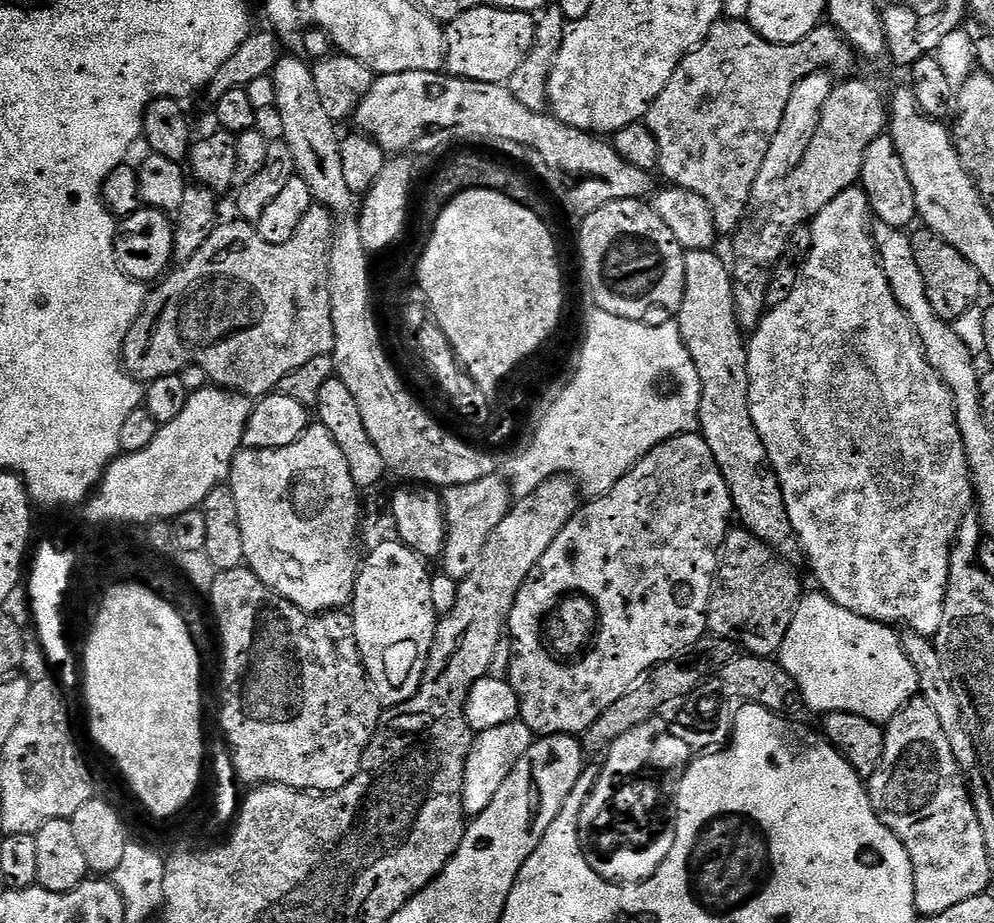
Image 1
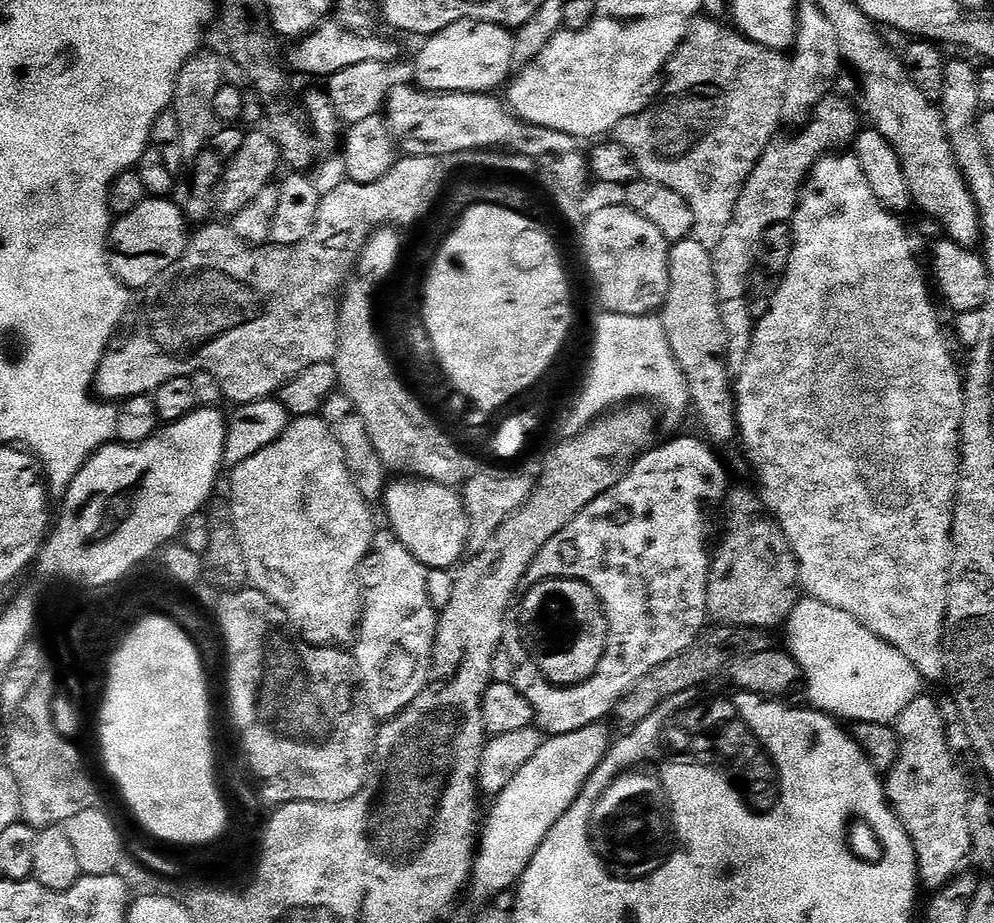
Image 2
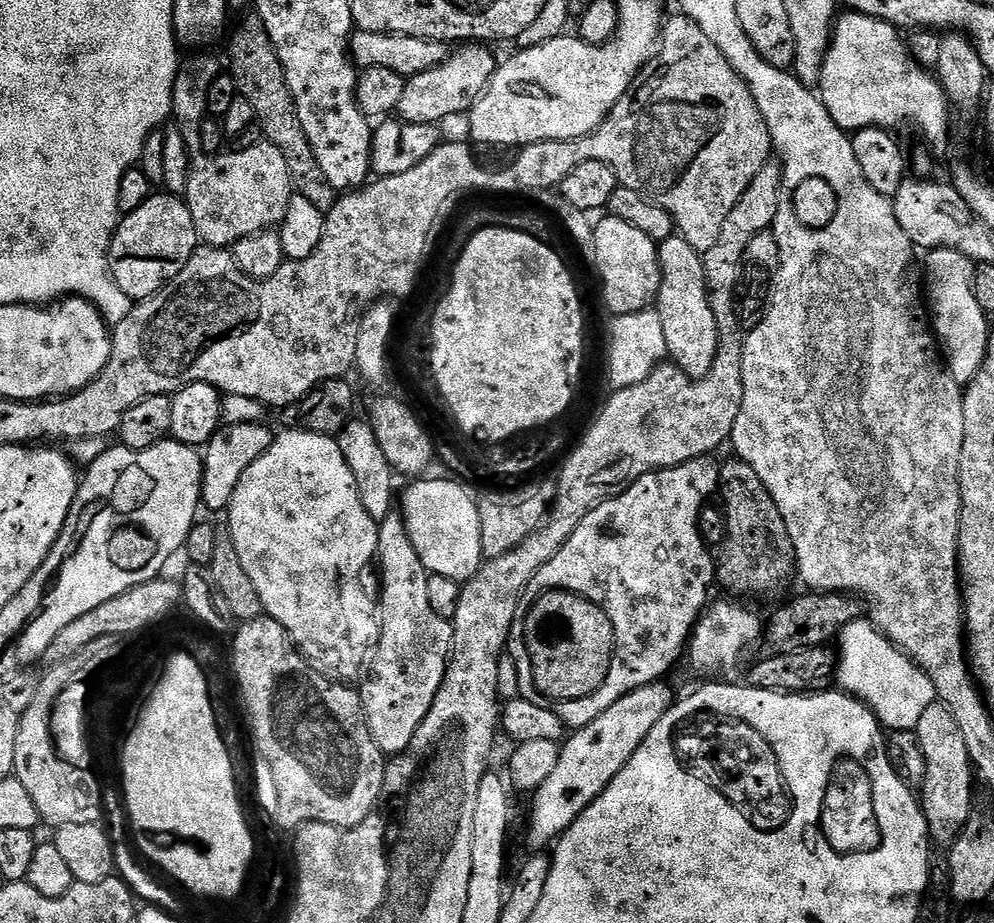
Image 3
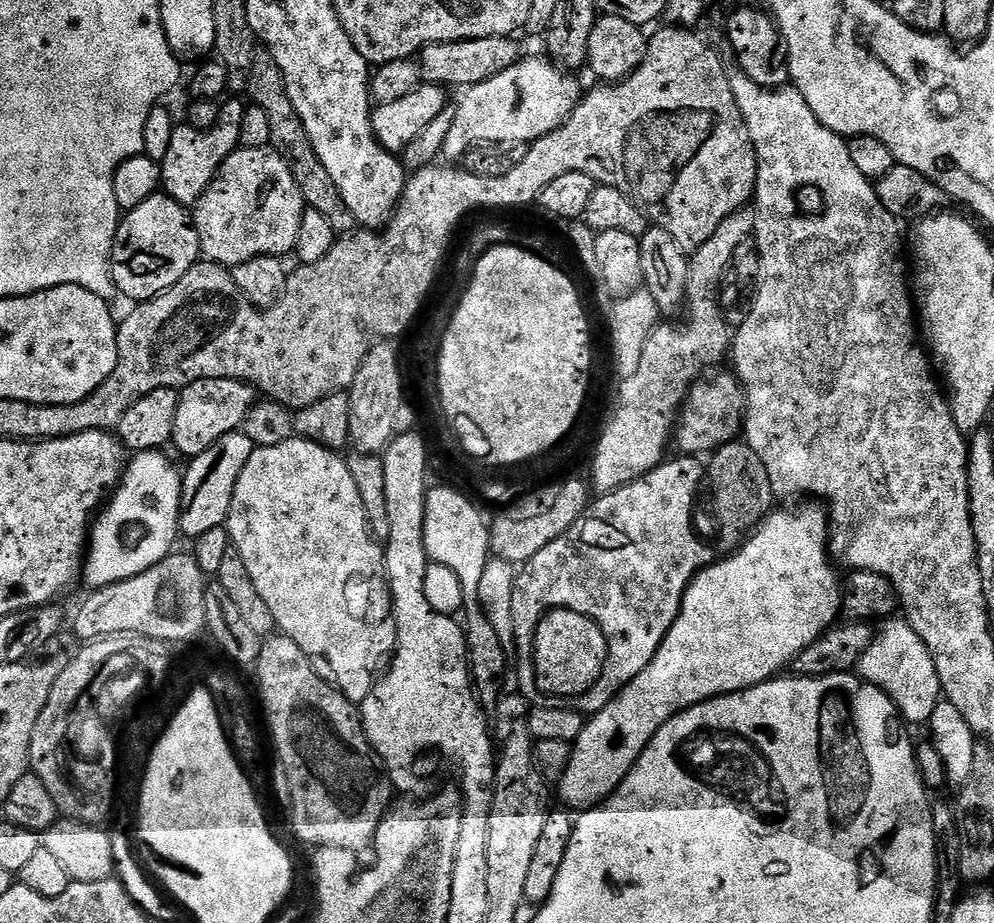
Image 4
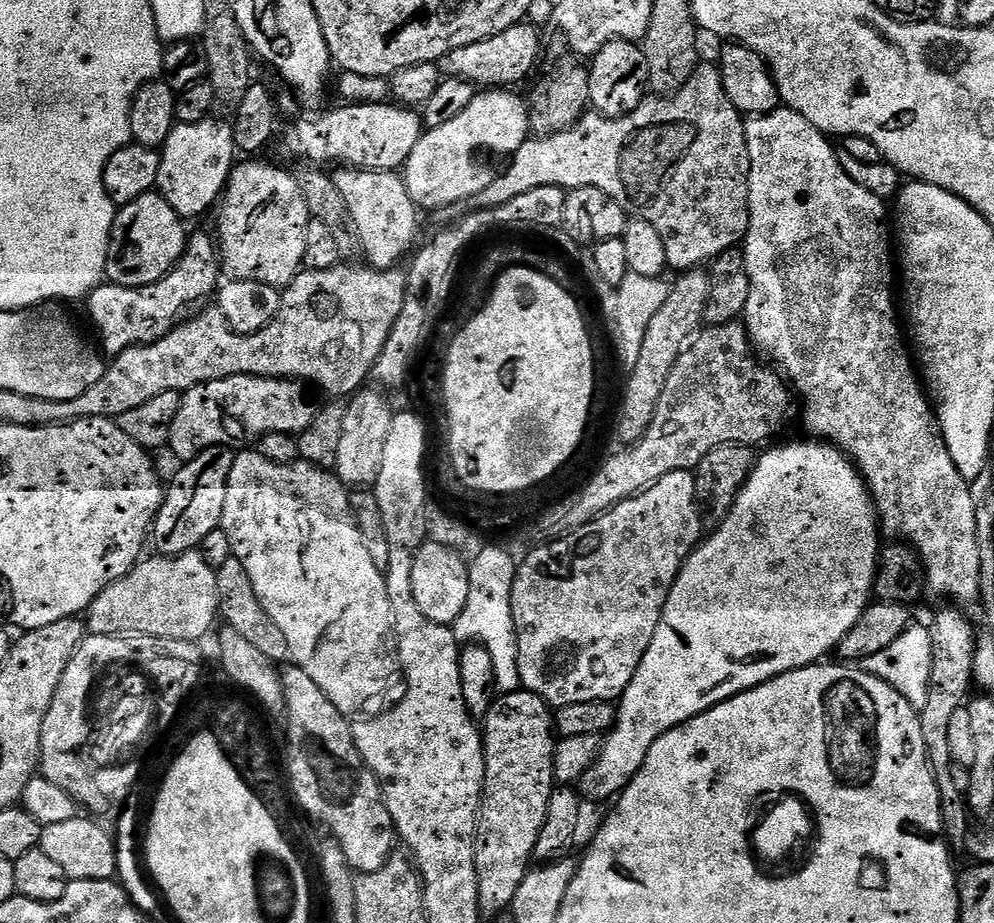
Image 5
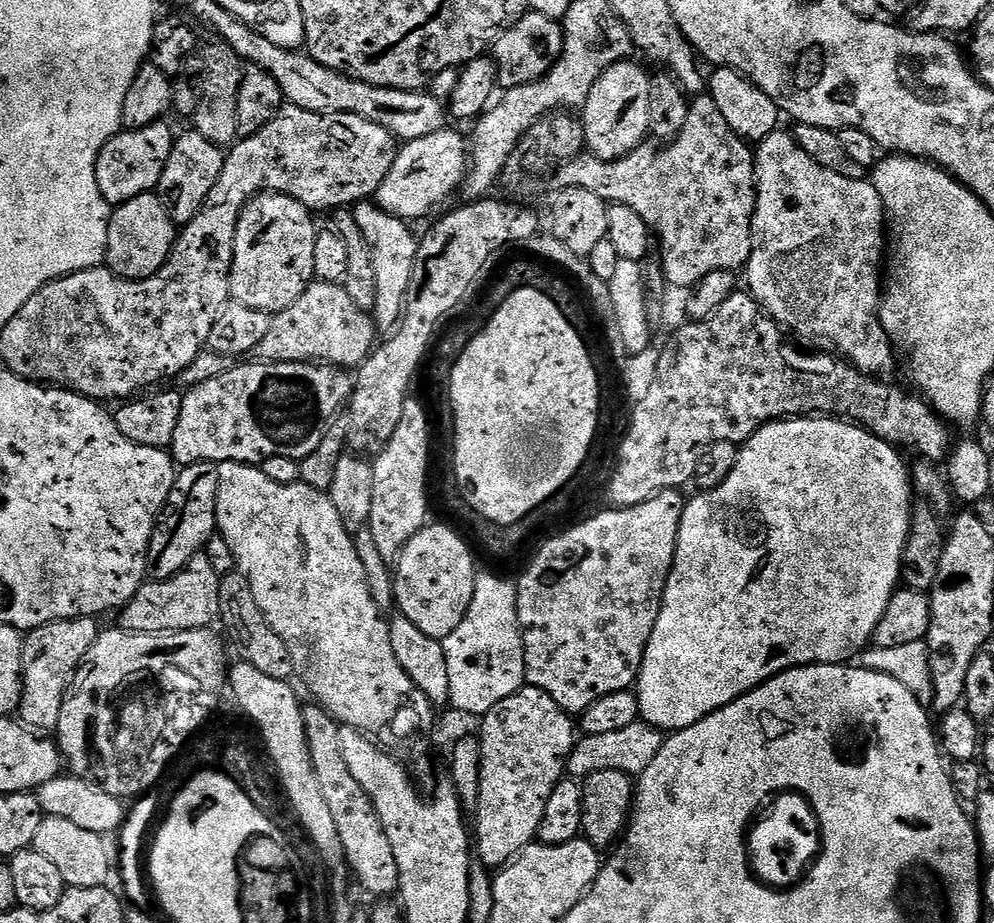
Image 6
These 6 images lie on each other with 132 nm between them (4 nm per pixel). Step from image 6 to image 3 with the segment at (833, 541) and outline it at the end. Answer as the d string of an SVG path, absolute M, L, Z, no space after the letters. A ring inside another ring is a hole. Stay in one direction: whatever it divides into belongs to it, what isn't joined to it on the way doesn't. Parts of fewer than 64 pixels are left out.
M724 598L728 600L720 600L711 605L701 616L700 621L696 624L695 630L692 631L692 639L688 641L686 649L686 664L693 668L696 672L701 672L704 678L716 678L719 672L728 672L731 668L736 668L744 660L744 654L748 647L755 642L756 639L761 639L762 633L765 631L766 624L760 616L752 608L743 608L740 604L735 604L735 599ZM667 683L647 684L614 702L602 718L594 718L590 726L575 729L563 741L560 749L560 761L546 782L537 788L532 800L532 817L528 820L529 849L544 850L557 838L563 836L569 826L578 819L601 794L614 782L618 770L634 758L634 750L642 746L646 734L663 716L669 715L672 704L672 692ZM572 736L572 737L571 737ZM549 843L549 844L548 844ZM548 844L548 845L547 845Z

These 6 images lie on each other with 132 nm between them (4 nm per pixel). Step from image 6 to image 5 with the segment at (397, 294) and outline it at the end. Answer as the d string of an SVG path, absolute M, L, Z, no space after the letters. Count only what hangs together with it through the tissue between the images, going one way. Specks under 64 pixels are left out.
M347 166L341 167L337 172L340 173L335 173L334 179L338 186L338 194L342 194L342 202L346 202L346 210L350 210L354 226L358 226L358 234L362 237L364 247L363 259L374 268L395 269L399 265L396 263L404 255L407 257L417 243L418 209L410 198L410 190L406 190L403 175L399 171L370 172Z

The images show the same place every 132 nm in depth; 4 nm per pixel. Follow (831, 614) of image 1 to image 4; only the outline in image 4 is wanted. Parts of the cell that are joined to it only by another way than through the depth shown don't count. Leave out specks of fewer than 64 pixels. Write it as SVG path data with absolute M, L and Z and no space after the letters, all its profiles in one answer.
M903 618L885 619L875 629L872 644L864 651L860 659L858 675L867 684L883 690L896 703L901 717L909 725L927 725L934 714L934 706L938 706L942 699L934 658L930 650L926 650L926 642L922 642L918 634L914 634L914 630Z

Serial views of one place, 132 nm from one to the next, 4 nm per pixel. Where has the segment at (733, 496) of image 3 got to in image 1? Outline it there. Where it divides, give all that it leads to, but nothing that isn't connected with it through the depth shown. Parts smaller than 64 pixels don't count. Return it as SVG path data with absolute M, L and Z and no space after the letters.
M733 527L718 549L718 587L708 604L708 632L741 644L745 653L775 657L802 599L800 576L792 567L747 528Z

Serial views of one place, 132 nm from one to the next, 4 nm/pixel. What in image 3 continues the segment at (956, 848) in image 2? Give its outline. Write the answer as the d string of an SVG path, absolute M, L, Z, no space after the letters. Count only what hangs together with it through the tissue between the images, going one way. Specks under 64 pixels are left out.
M939 702L930 705L918 718L918 726L914 729L918 742L922 746L922 754L926 758L926 778L922 785L922 807L924 817L928 823L928 834L933 841L936 840L944 846L950 846L960 836L960 831L964 829L964 823L968 816L974 811L972 804L972 776L974 780L974 769L972 761L968 758L966 750L966 738L962 738L962 729L958 727L958 722L954 722L954 714L944 704Z

